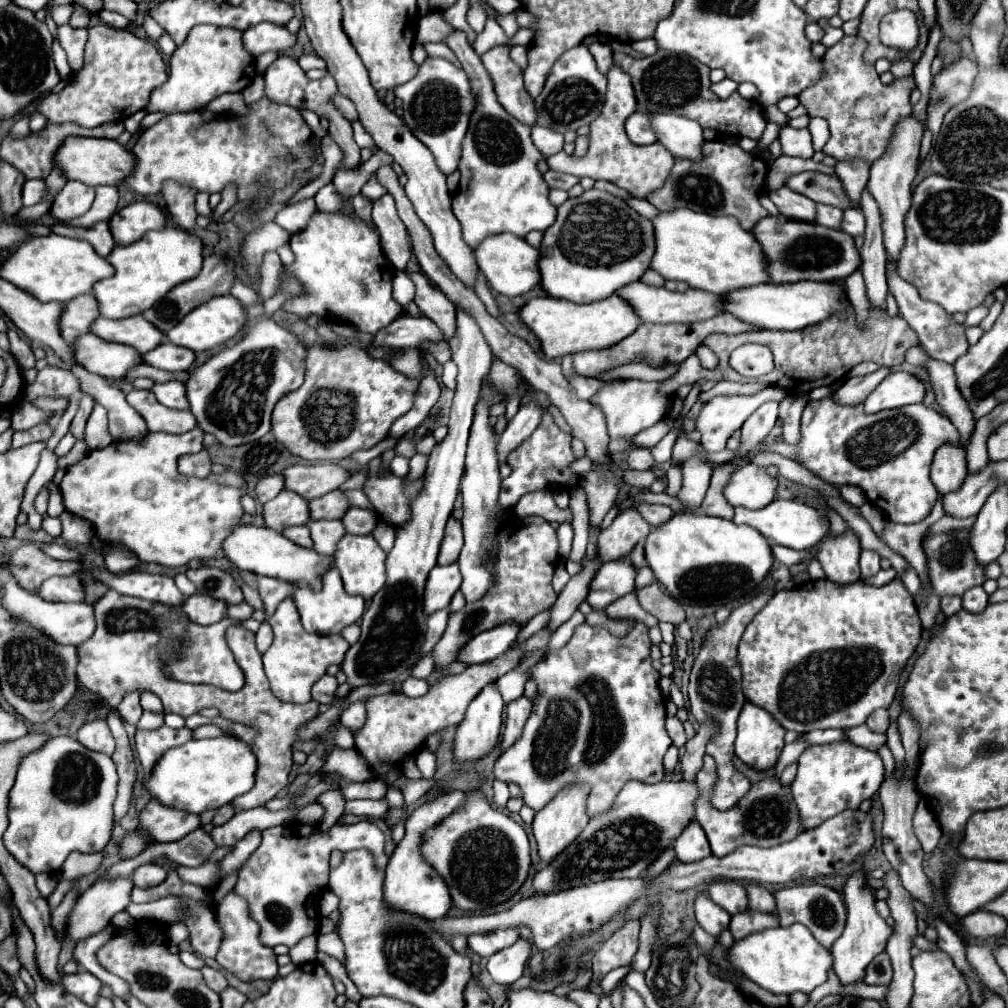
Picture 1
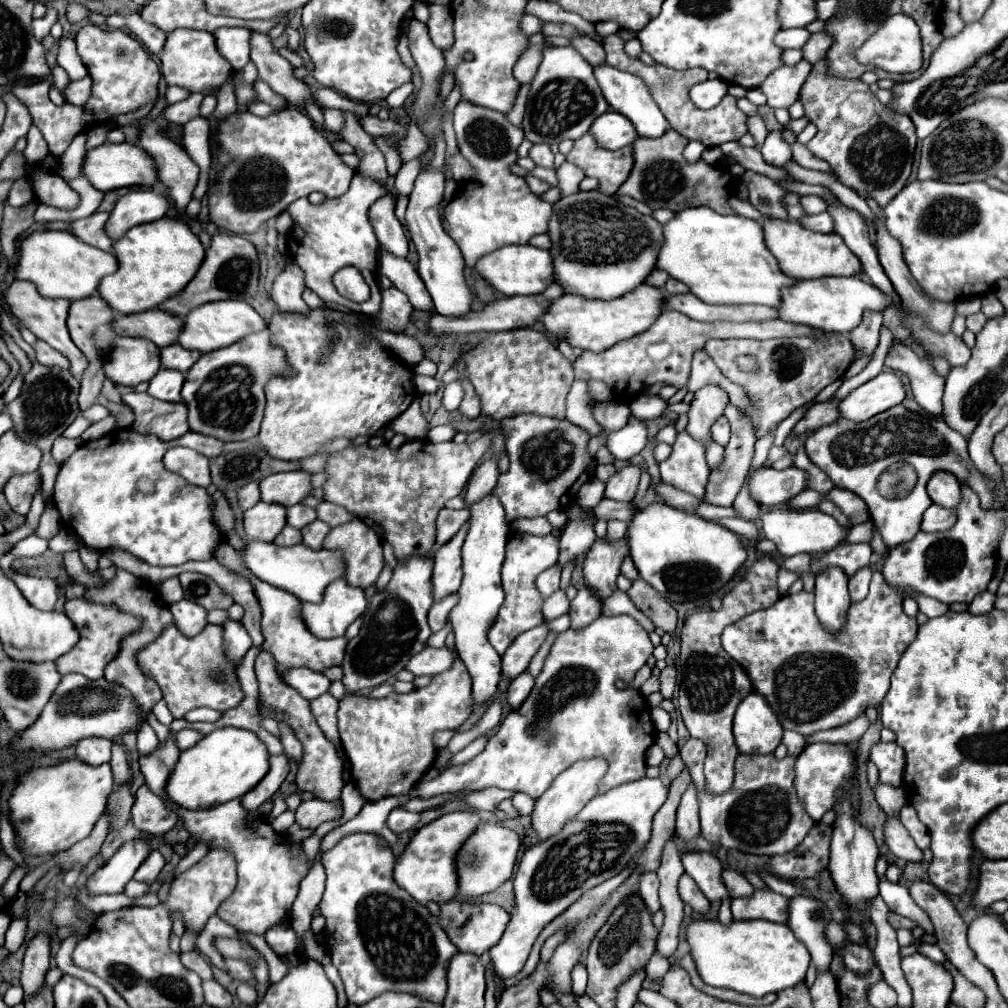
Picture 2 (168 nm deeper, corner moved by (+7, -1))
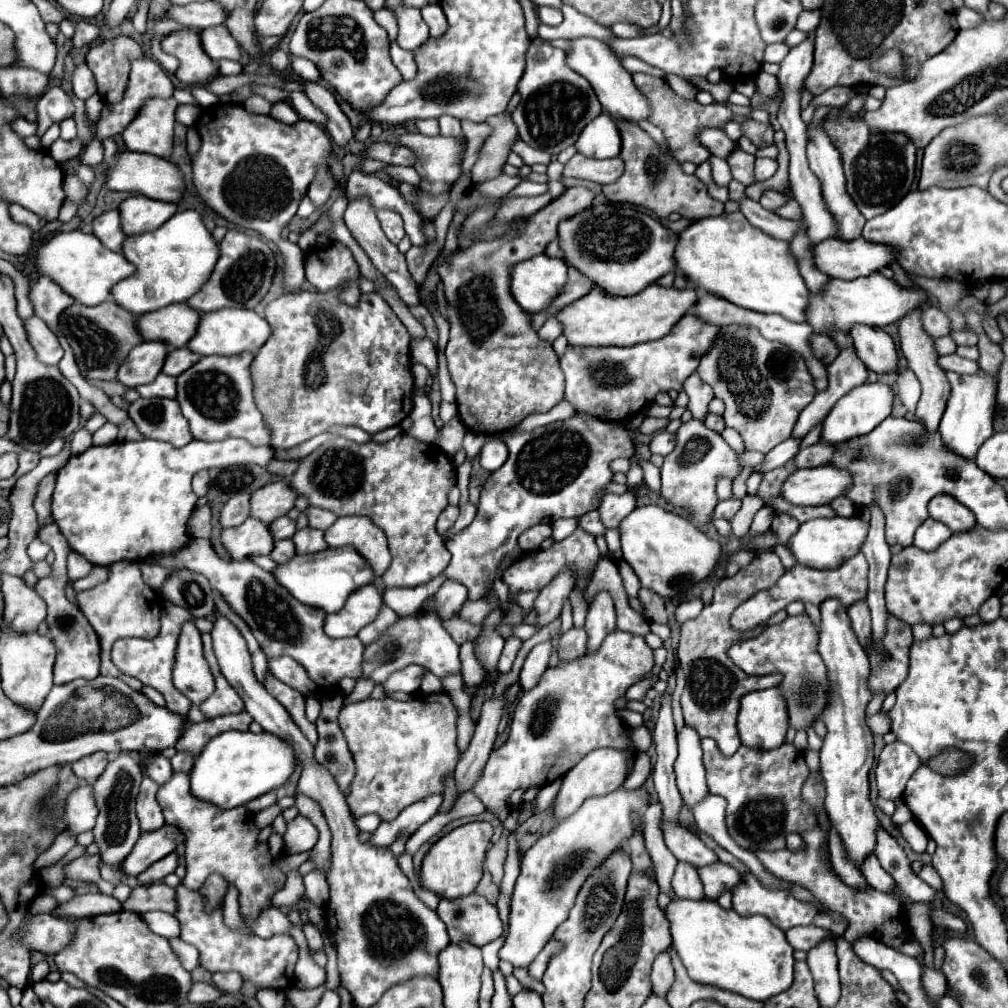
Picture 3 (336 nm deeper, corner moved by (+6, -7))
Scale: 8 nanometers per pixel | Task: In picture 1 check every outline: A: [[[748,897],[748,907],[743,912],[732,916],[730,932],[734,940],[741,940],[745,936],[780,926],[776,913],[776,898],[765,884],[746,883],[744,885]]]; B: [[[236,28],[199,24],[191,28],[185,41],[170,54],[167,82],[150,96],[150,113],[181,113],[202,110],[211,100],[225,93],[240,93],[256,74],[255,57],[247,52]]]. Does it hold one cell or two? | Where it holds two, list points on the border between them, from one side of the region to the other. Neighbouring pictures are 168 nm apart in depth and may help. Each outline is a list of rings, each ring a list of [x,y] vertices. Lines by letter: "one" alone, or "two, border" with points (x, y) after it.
A: two, border (748, 906), (750, 909), (774, 912)
B: one

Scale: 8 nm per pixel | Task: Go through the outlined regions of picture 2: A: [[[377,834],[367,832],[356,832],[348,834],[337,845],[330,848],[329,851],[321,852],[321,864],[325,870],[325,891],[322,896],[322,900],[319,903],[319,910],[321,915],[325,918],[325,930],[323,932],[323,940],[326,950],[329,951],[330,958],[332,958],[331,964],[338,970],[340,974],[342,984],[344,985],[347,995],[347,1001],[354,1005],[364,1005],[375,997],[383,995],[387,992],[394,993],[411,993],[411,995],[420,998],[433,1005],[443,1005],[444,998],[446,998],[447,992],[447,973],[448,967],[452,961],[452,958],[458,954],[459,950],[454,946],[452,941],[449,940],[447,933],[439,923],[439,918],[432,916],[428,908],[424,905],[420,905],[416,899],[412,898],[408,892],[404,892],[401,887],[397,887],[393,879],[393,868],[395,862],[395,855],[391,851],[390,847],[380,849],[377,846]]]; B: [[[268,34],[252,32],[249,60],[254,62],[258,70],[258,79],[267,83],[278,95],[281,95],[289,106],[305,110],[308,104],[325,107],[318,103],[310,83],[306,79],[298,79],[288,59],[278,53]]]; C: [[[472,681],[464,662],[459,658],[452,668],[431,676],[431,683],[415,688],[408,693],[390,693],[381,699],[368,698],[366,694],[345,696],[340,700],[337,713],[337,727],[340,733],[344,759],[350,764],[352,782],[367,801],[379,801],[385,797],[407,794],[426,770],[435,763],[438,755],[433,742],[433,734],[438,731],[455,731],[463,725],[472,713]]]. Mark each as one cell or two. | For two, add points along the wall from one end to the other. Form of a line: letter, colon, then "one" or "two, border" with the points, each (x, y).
A: one
B: one
C: one

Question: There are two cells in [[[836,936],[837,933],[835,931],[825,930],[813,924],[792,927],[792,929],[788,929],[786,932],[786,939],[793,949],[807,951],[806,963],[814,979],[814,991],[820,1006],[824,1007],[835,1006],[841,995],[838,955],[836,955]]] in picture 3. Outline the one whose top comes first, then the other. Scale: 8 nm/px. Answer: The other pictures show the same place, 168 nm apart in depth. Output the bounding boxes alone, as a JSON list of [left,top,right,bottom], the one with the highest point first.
[[786,924,836,951],[806,937,841,1006]]

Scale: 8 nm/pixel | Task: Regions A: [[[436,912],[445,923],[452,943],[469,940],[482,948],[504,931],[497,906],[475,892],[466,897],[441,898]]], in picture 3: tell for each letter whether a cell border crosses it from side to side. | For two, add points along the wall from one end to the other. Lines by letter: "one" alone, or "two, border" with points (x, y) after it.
A: one

